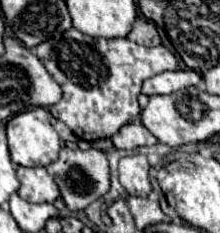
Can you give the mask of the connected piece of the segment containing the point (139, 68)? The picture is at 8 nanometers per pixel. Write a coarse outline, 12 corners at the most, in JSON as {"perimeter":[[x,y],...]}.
{"perimeter":[[75,28],[33,48],[63,98],[49,112],[87,140],[139,116],[165,46]]}

